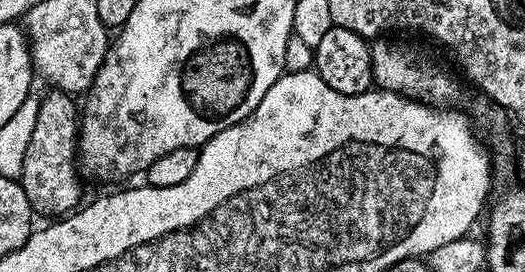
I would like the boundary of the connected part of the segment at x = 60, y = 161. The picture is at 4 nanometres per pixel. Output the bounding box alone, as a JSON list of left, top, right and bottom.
[19,89,81,217]

